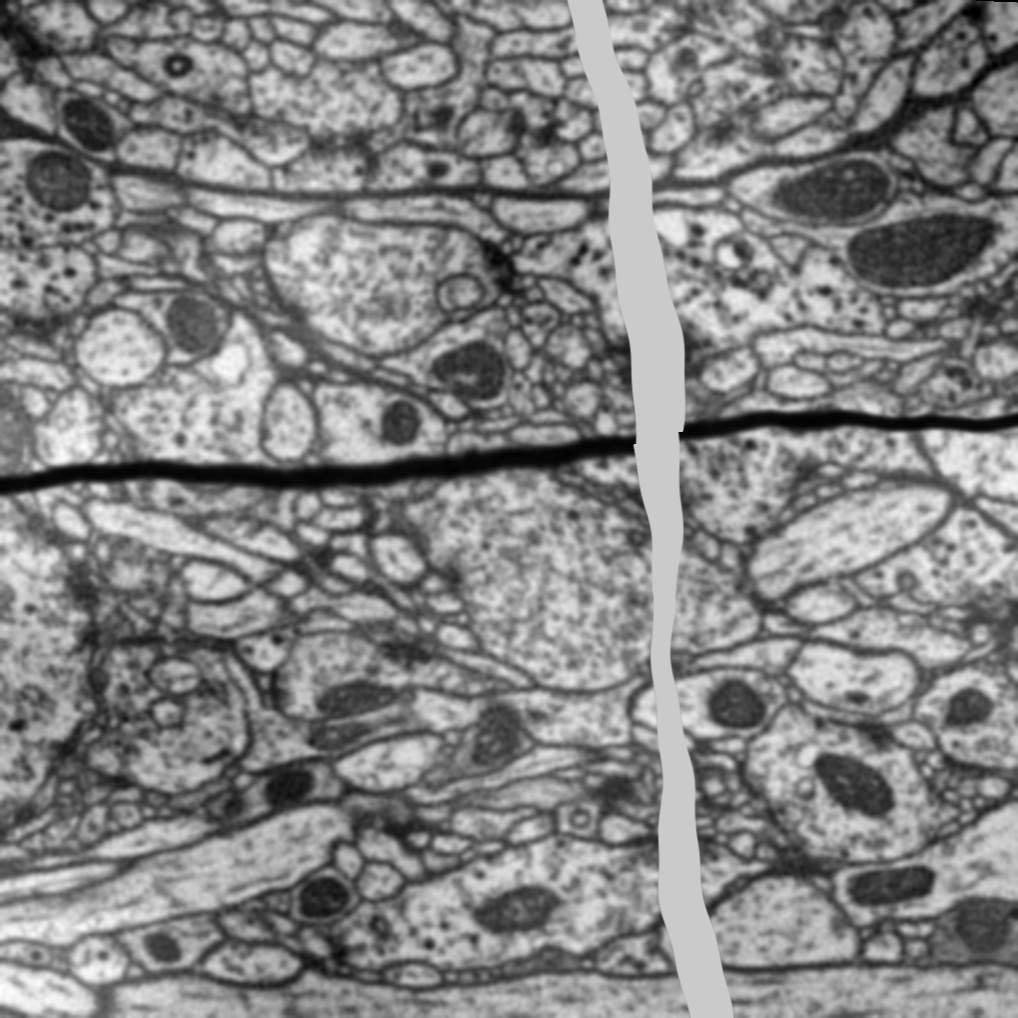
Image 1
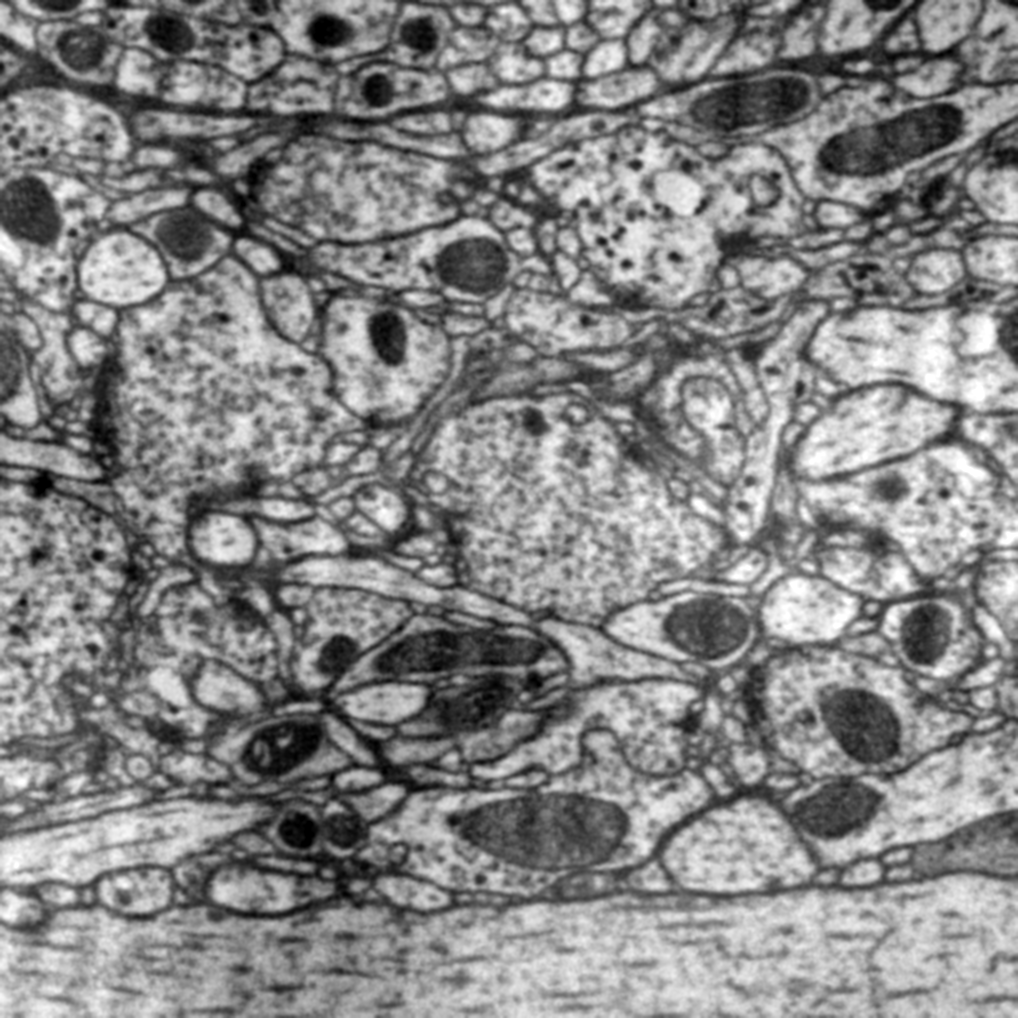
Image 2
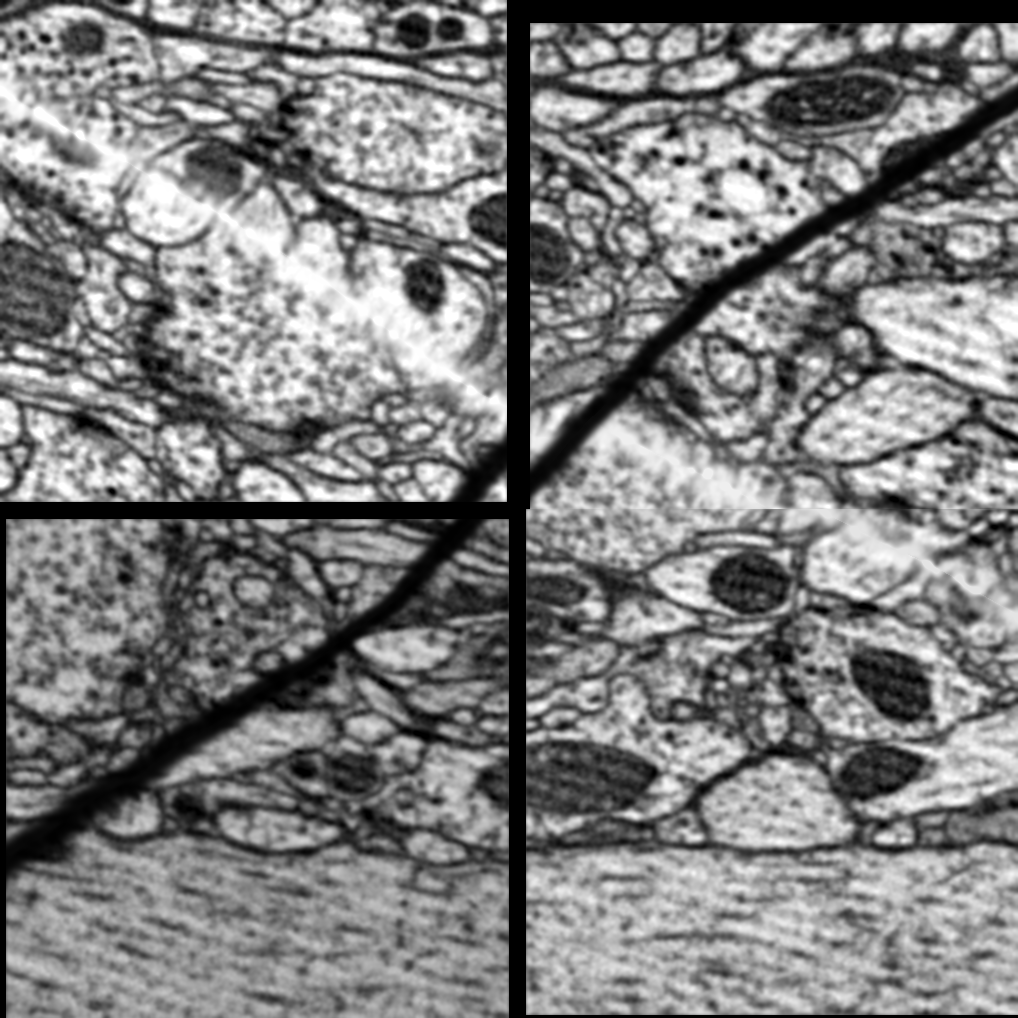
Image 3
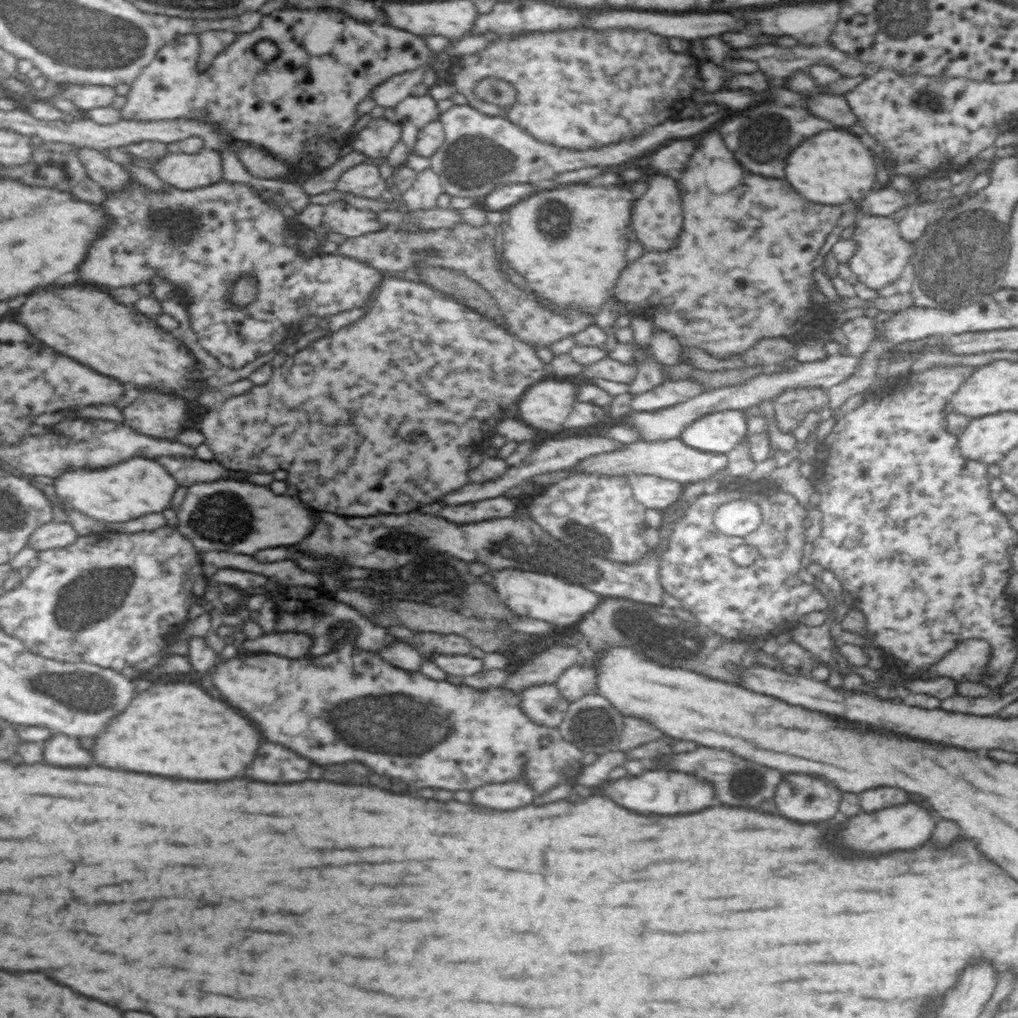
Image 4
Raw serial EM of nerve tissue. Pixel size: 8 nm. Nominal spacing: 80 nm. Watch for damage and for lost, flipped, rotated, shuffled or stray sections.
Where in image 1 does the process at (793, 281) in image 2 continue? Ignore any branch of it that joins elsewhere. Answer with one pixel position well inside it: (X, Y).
(788, 381)

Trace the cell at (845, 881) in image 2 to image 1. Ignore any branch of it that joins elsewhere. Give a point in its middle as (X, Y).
(884, 947)

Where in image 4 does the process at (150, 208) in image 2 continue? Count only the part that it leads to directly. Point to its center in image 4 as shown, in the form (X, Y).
(835, 109)

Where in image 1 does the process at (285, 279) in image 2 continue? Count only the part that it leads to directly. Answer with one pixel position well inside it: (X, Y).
(290, 426)

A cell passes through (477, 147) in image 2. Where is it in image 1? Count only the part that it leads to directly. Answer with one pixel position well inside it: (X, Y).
(529, 217)

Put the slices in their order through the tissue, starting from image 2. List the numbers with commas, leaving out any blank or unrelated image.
2, 3, 4, 1

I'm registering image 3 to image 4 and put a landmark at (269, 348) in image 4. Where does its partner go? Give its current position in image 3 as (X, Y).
(701, 423)

